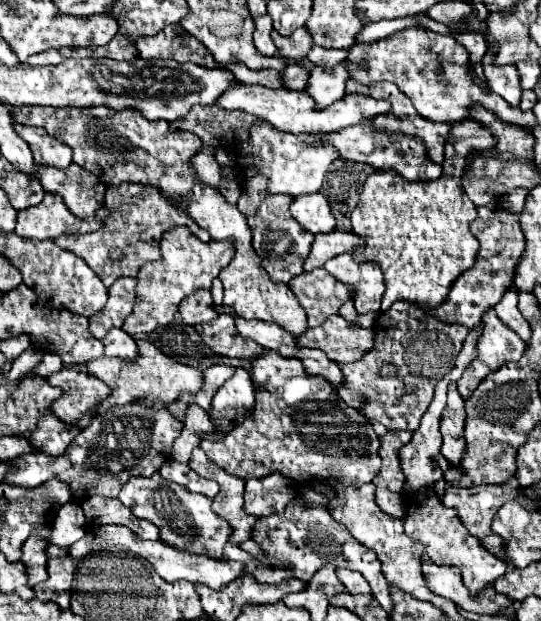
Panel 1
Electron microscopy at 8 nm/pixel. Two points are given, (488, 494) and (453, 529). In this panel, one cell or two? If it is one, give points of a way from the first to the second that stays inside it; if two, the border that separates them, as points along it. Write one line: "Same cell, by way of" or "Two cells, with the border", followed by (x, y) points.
Two cells, with the border (442, 499), (445, 506), (456, 509), (460, 521), (477, 539), (477, 542), (480, 542), (481, 548), (488, 550), (498, 559), (509, 563)

